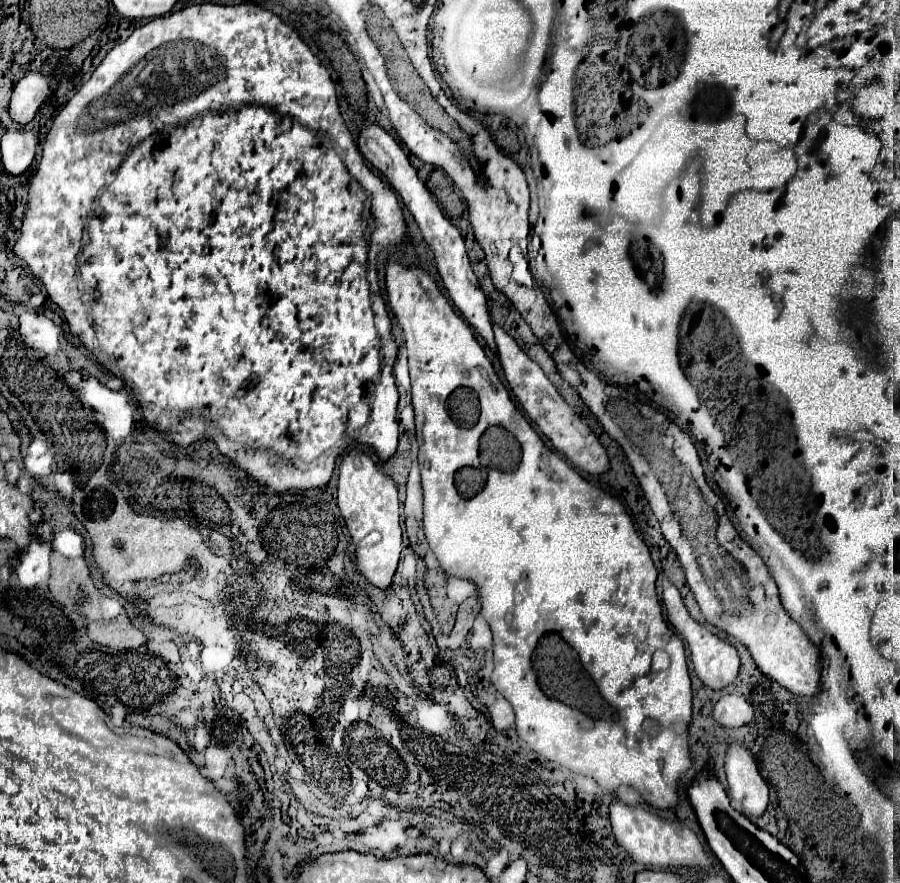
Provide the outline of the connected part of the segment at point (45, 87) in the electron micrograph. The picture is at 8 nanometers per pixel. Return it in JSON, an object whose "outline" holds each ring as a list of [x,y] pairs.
{"outline":[[[44,71],[26,73],[26,77],[20,79],[18,85],[14,87],[10,107],[8,107],[10,119],[16,125],[26,127],[34,119],[38,107],[44,103],[48,93],[50,93],[50,75],[48,73],[44,73]]]}

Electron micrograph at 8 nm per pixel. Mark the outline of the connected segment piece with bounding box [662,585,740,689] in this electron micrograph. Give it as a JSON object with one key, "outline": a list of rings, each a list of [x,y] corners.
{"outline":[[[668,585],[662,593],[662,601],[664,601],[664,607],[666,607],[666,615],[668,615],[668,621],[674,625],[674,629],[680,633],[680,637],[688,643],[688,649],[690,649],[690,655],[692,655],[692,663],[694,663],[694,671],[696,675],[700,677],[700,681],[712,689],[724,689],[726,685],[730,685],[736,675],[738,675],[738,667],[740,667],[740,659],[738,659],[738,653],[736,649],[722,641],[720,637],[712,635],[706,627],[702,627],[698,621],[694,621],[686,607],[684,607],[684,601],[680,597],[680,591],[674,587],[674,585]]]}

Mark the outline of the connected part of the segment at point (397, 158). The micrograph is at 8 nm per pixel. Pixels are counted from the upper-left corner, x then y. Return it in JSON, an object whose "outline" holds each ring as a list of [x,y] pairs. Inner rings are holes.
{"outline":[[[364,123],[362,133],[358,137],[358,147],[360,147],[362,155],[388,179],[388,183],[392,185],[392,189],[402,197],[404,205],[414,215],[414,219],[416,219],[416,223],[418,223],[418,227],[420,227],[420,231],[422,231],[428,247],[432,249],[432,253],[436,257],[438,273],[440,273],[442,283],[448,289],[454,305],[464,315],[464,319],[484,337],[486,345],[496,353],[494,331],[492,331],[492,317],[490,317],[490,311],[488,311],[488,305],[486,305],[486,297],[484,297],[484,293],[480,289],[480,283],[478,283],[478,279],[476,279],[476,275],[474,275],[474,271],[470,267],[468,253],[464,249],[460,231],[444,217],[444,213],[440,211],[438,203],[432,199],[430,191],[426,189],[426,185],[418,179],[414,167],[410,165],[408,157],[400,149],[400,145],[382,127],[372,125],[372,123]]]}

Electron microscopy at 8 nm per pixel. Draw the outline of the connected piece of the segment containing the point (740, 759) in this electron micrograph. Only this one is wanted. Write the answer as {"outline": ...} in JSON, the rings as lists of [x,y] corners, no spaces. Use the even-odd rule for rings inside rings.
{"outline":[[[740,743],[728,745],[724,771],[728,779],[730,797],[742,805],[746,817],[758,817],[768,805],[768,785],[758,771],[752,751]]]}

